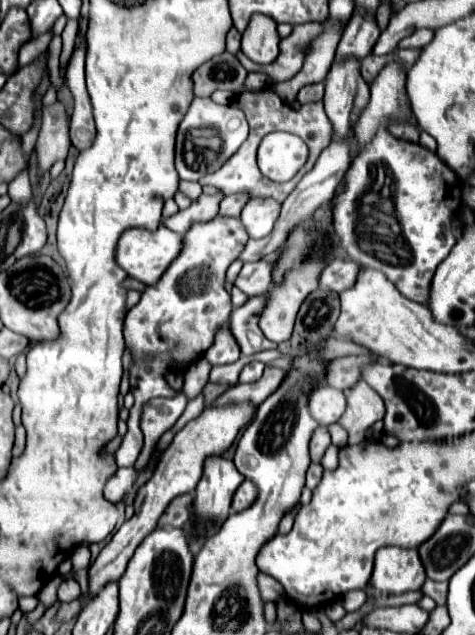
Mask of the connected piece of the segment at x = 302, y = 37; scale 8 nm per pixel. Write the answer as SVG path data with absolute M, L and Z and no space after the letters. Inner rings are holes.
M307 23L307 25L299 25L293 27L293 33L285 39L281 39L279 43L279 57L271 63L271 65L255 65L240 50L237 58L248 72L260 71L267 73L271 77L271 81L287 81L291 79L295 73L299 73L299 69L303 67L303 53L301 47L307 45L307 41L315 39L319 33L323 31L321 23Z

